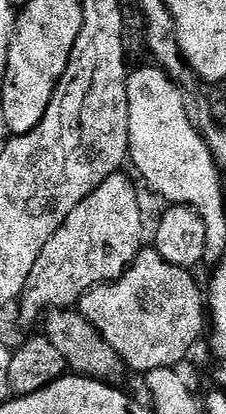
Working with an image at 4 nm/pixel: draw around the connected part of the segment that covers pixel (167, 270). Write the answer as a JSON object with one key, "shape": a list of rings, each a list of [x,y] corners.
{"shape":[[[143,249],[134,258],[134,263],[113,283],[101,283],[99,287],[79,299],[76,307],[82,315],[120,353],[131,372],[145,373],[152,369],[177,368],[182,358],[194,347],[198,338],[203,338],[208,327],[208,299],[204,287],[194,280],[195,272],[185,267],[177,267],[164,261],[156,249]]]}

